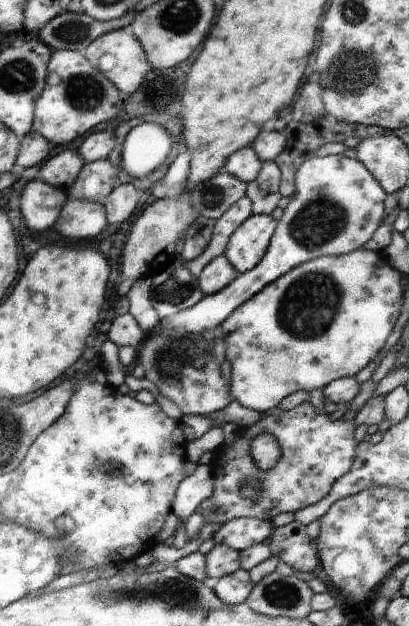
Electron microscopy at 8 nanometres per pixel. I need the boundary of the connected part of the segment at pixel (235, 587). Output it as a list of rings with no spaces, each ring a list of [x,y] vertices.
[[[236,570],[228,576],[222,576],[220,580],[212,582],[212,590],[214,594],[220,598],[220,602],[228,604],[228,606],[238,606],[238,604],[244,604],[248,594],[252,592],[252,582],[248,578],[248,572],[246,570]]]

